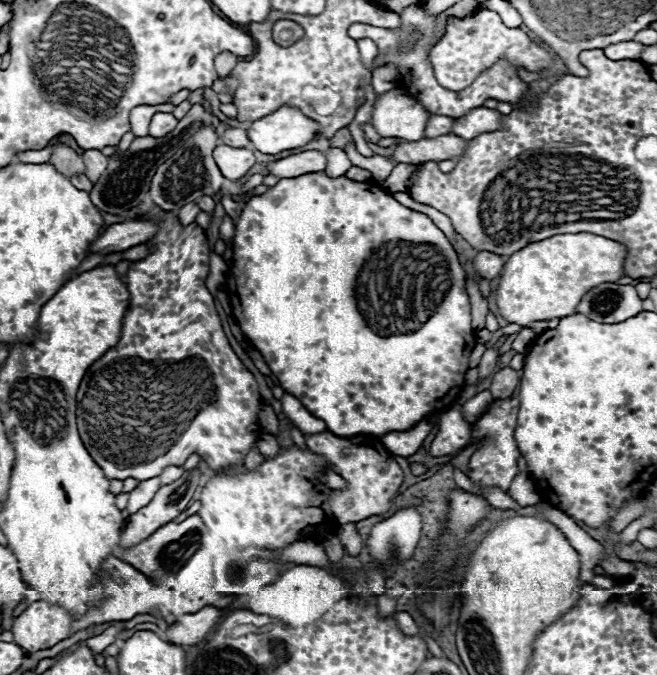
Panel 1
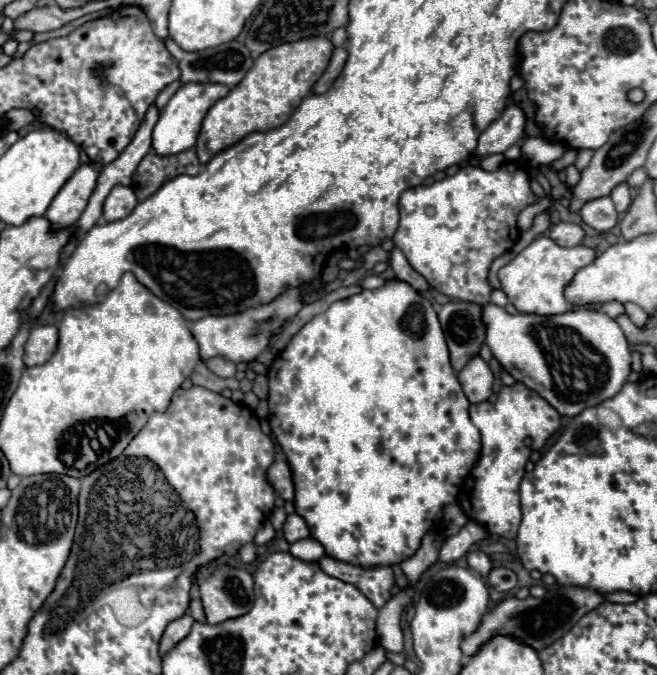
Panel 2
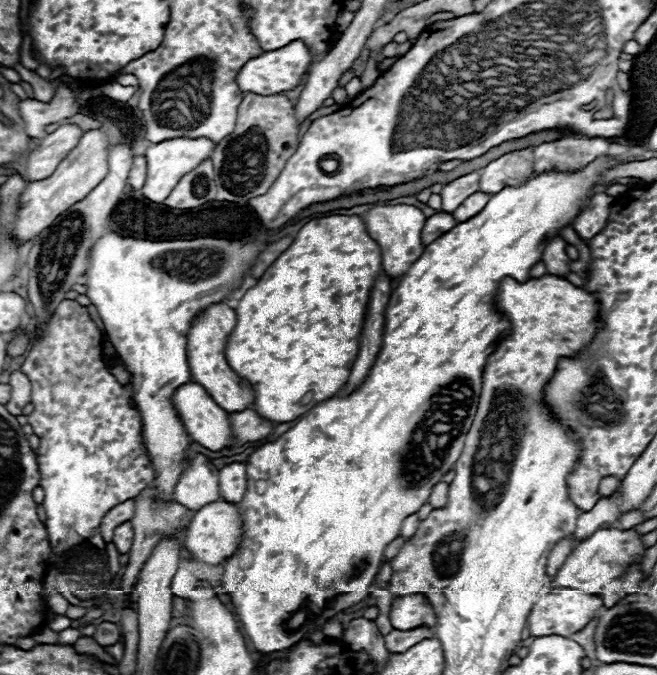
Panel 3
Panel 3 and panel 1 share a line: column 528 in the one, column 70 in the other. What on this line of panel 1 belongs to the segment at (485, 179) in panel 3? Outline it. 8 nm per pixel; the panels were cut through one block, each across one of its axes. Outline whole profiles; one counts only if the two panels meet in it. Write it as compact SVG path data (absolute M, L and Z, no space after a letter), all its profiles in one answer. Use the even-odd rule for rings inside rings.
M58 146L56 152L54 152L54 156L48 162L54 164L58 168L58 172L62 172L64 176L74 176L78 172L86 172L80 154L76 154L68 146Z

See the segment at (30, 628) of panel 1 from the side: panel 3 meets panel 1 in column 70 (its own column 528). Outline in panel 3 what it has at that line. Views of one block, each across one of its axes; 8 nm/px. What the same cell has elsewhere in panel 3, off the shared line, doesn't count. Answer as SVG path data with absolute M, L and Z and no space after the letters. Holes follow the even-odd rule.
M556 588L552 594L540 598L530 616L528 616L528 626L530 626L530 634L532 636L572 636L572 632L578 632L580 628L584 628L584 624L588 624L596 612L604 606L600 594L588 594L588 592L580 592L580 590L572 590L572 588Z

